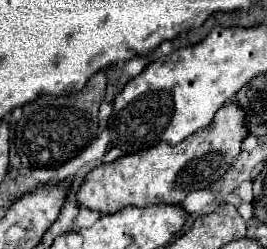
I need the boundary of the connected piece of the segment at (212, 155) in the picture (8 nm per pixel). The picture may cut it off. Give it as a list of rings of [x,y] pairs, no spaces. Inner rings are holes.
[[[229,101],[217,111],[211,127],[199,129],[183,143],[157,143],[151,149],[119,157],[113,163],[99,165],[87,175],[85,183],[77,193],[77,199],[83,207],[101,211],[103,215],[117,213],[129,205],[145,207],[159,203],[181,203],[191,191],[205,189],[227,173],[231,163],[241,153],[241,143],[247,133],[249,129],[243,109],[237,105],[237,101]]]

